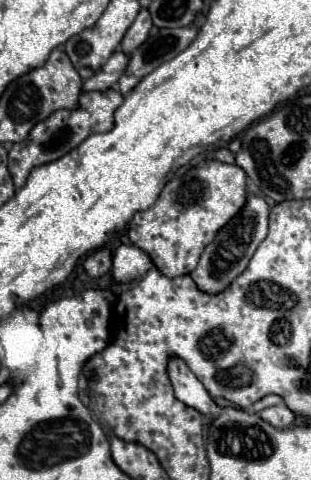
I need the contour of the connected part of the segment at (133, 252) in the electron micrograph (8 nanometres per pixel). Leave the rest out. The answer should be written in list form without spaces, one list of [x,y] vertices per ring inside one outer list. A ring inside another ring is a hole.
[[[121,245],[113,255],[111,275],[115,283],[129,283],[143,277],[153,267],[151,257],[135,245]]]

